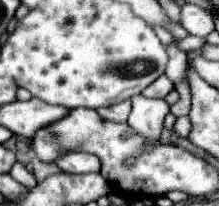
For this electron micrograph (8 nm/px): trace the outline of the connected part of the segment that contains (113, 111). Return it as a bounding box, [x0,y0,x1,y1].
[96,101,130,121]

